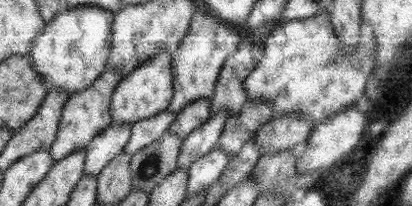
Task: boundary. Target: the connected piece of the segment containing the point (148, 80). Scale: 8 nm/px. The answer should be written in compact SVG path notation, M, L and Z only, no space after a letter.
M160 51L160 54L156 53L152 58L140 62L118 82L110 101L112 124L132 125L136 121L156 115L169 107L174 93L171 63L171 53Z

